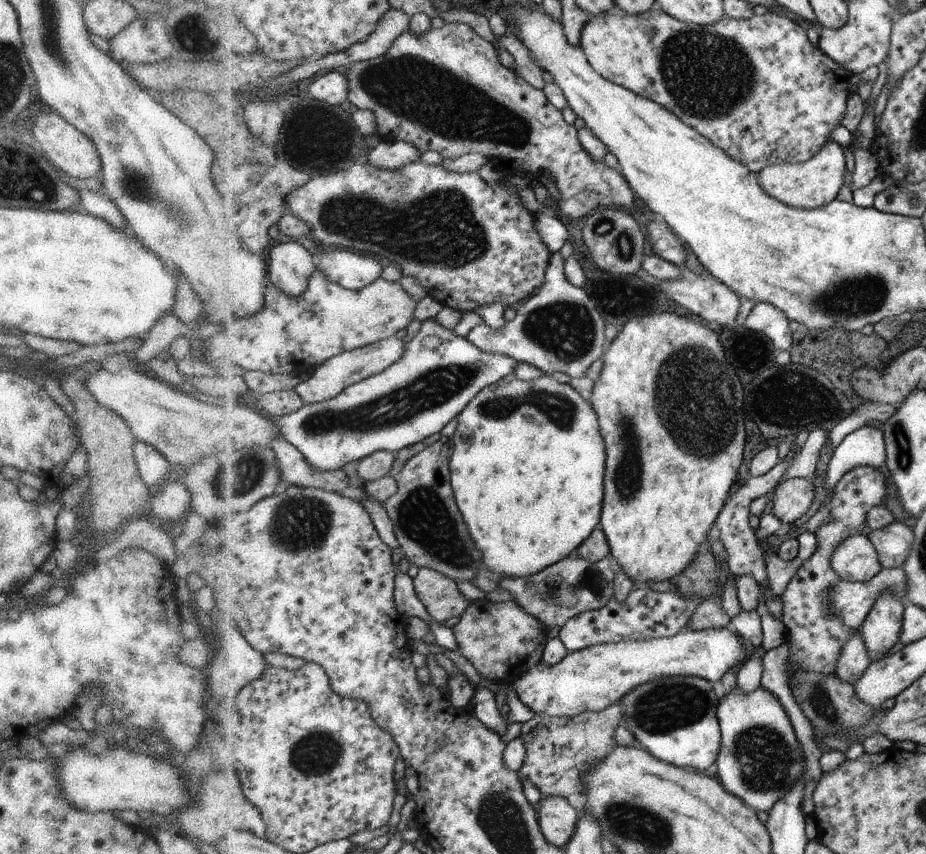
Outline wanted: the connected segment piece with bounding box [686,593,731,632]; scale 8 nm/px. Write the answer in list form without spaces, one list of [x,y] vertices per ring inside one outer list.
[[[712,593],[710,598],[706,598],[704,604],[695,610],[686,631],[700,632],[700,630],[710,630],[710,628],[720,630],[720,628],[726,628],[730,621],[728,614],[722,608],[721,594]]]

